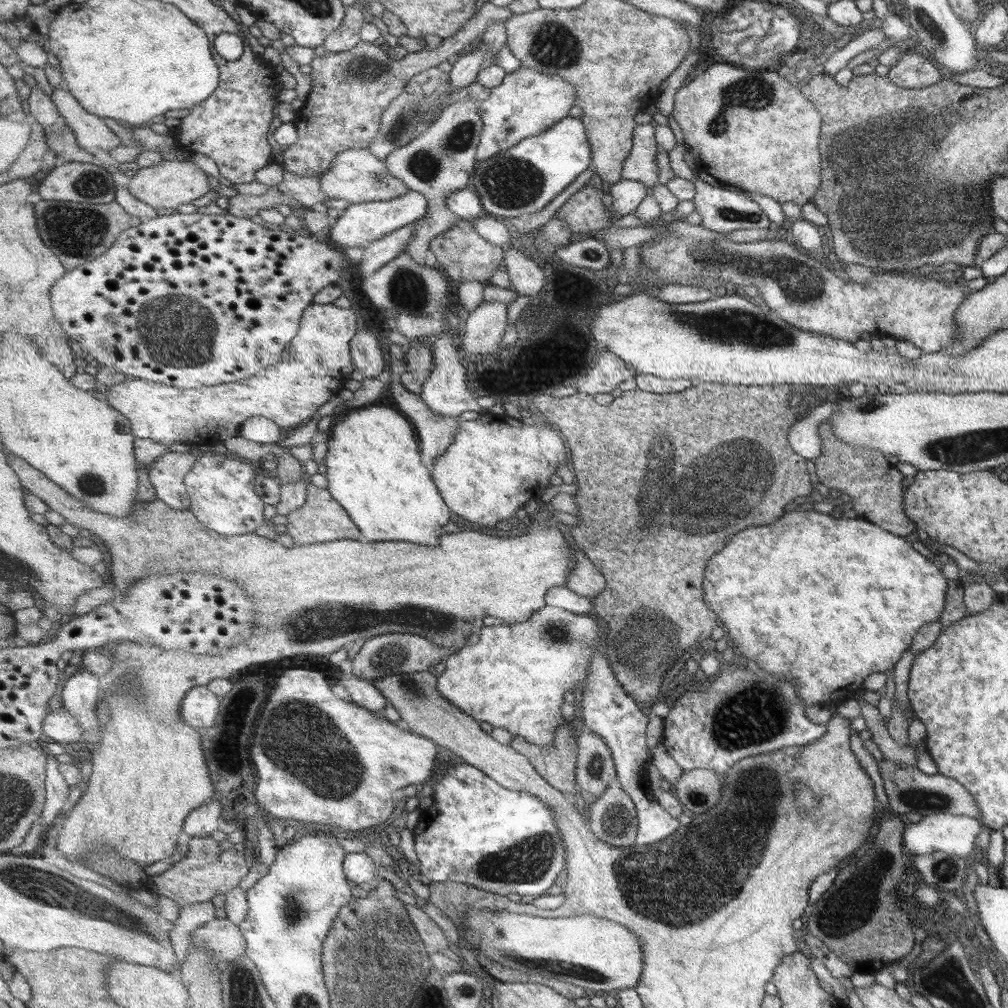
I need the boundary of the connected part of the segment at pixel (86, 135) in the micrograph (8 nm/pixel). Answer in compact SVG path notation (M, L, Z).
M57 87L51 97L66 124L75 133L81 147L87 150L93 147L103 148L109 152L112 148L121 146L121 138L105 124L100 116L91 114L69 89Z

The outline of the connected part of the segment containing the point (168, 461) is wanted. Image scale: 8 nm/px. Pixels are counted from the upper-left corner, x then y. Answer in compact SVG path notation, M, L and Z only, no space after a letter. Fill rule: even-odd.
M169 451L160 456L148 469L157 497L171 508L187 510L192 508L186 476L198 457L188 452Z

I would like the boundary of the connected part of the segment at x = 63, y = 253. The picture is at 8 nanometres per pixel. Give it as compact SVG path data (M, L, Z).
M43 200L37 204L37 212L39 212L39 232L43 232L43 240L51 244L51 250L62 260L67 271L75 270L74 268L80 264L95 260L95 257L105 254L107 250L113 248L125 230L137 227L143 222L127 213L116 200L109 204L78 204L61 200L49 200L49 202Z

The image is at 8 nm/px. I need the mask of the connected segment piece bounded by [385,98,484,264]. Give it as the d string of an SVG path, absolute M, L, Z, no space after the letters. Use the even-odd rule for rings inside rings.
M470 98L454 102L448 106L426 131L403 148L397 148L386 157L390 171L403 179L410 190L420 192L428 200L428 214L419 222L413 241L407 245L403 254L411 254L411 258L419 264L425 264L431 242L439 234L449 231L451 226L459 224L459 217L449 211L446 205L448 194L457 192L463 187L471 187L472 176L478 165L478 146L483 132L483 119L479 112L481 100Z

